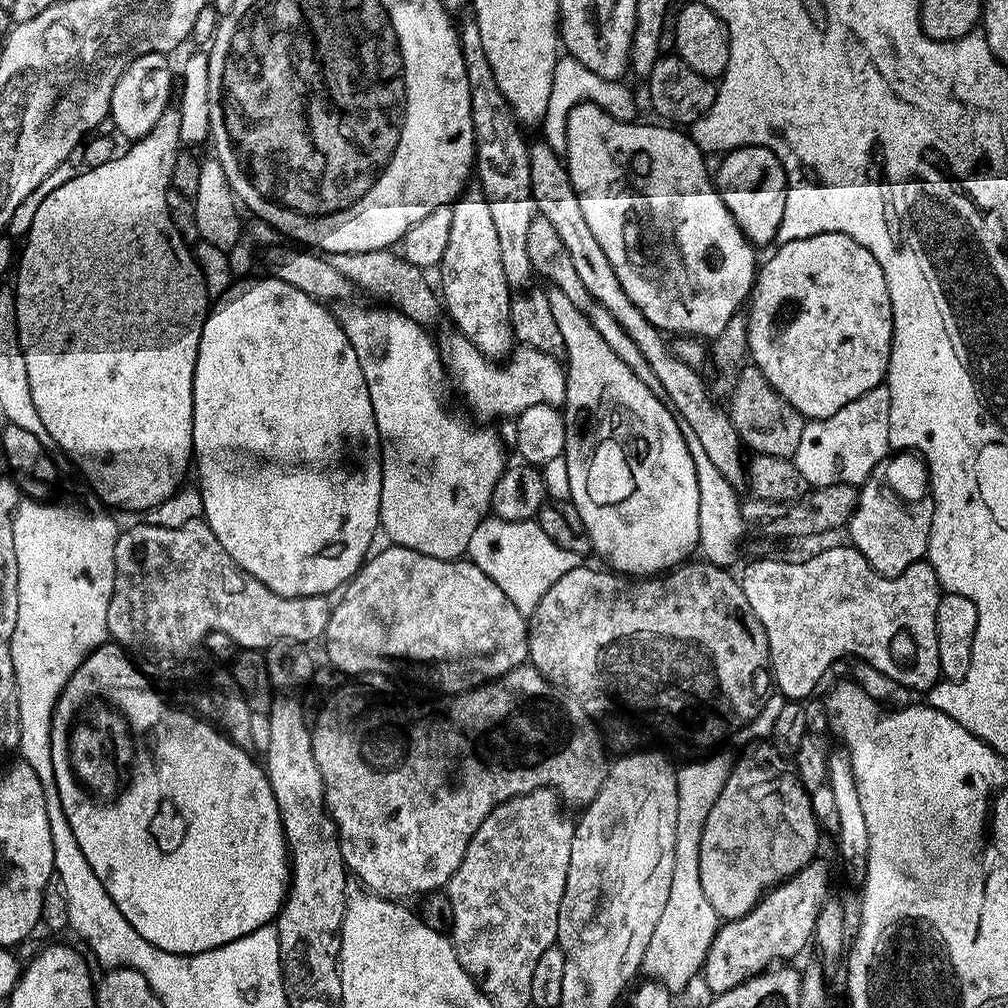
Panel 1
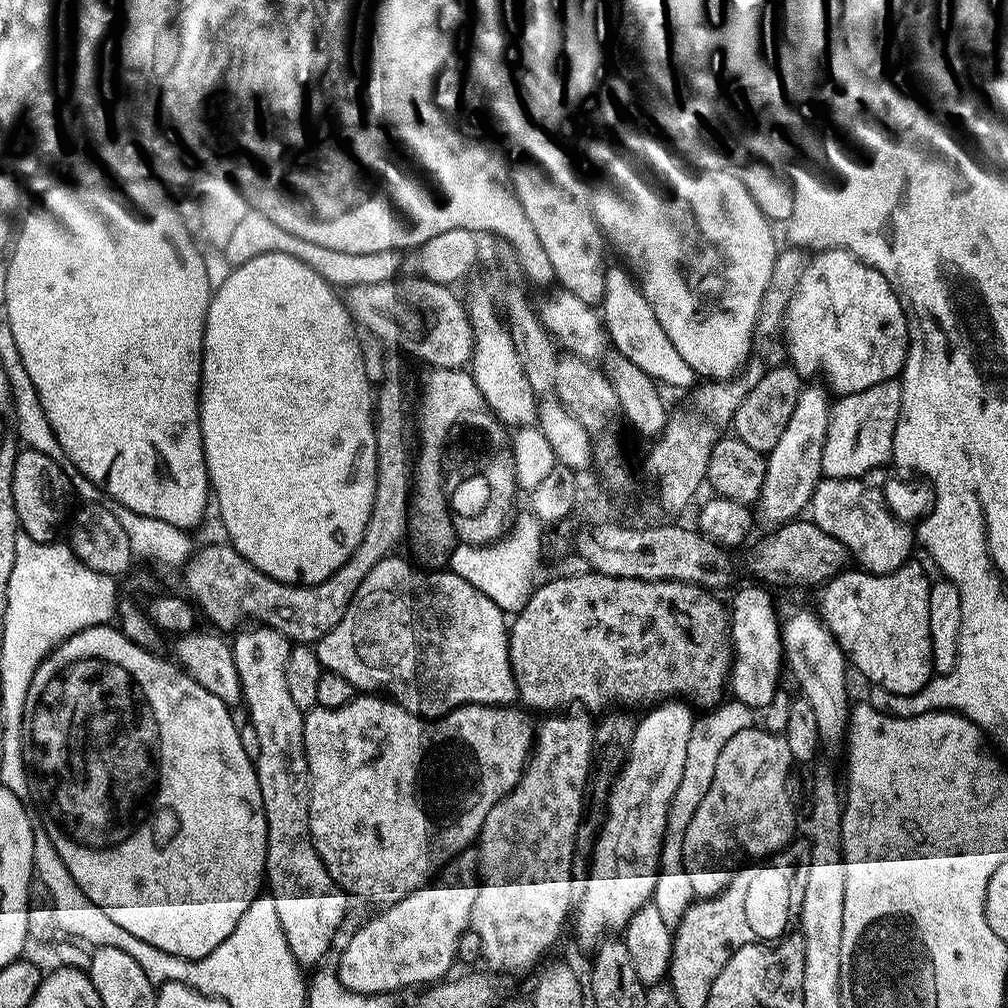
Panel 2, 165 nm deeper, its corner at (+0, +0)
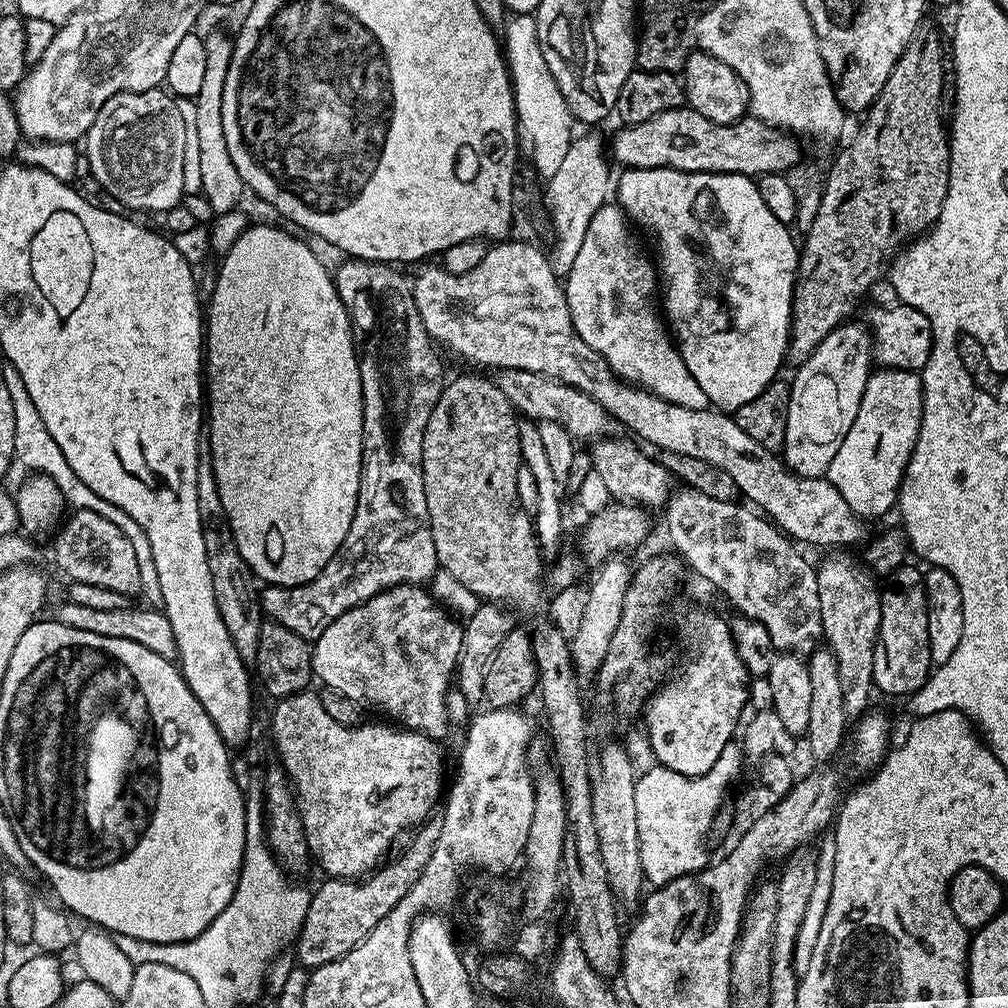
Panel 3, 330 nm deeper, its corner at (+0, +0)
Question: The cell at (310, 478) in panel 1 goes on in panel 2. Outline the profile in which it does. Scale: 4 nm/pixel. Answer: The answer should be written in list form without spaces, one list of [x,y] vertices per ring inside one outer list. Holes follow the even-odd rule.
[[[266,253],[250,258],[249,261],[235,265],[231,269],[229,277],[226,278],[220,289],[213,291],[212,300],[208,303],[208,317],[204,319],[204,357],[200,367],[200,433],[202,434],[202,446],[204,447],[204,468],[208,472],[208,482],[211,495],[214,497],[214,508],[220,511],[220,520],[228,531],[227,539],[236,551],[242,553],[247,560],[262,574],[274,578],[283,584],[298,584],[307,586],[320,584],[326,578],[330,578],[340,569],[344,563],[351,558],[354,550],[362,542],[362,534],[366,530],[366,522],[370,522],[370,514],[374,506],[374,494],[376,493],[376,425],[374,423],[374,388],[370,383],[370,372],[364,368],[364,356],[360,353],[360,344],[356,341],[357,325],[354,323],[343,299],[338,295],[337,289],[319,277],[298,258],[291,257],[286,253]]]

